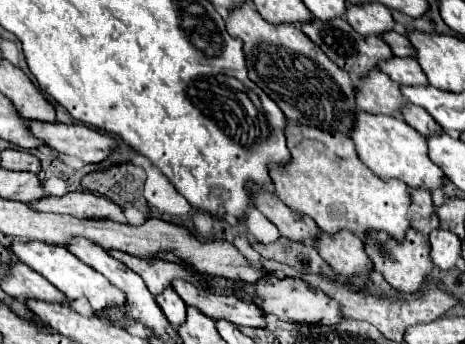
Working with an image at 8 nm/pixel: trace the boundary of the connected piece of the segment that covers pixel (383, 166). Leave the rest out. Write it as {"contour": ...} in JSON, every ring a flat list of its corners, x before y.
{"contour":[[358,110,354,118,354,130,350,132,350,138,354,140,358,158,374,170,384,180,396,178,408,184,410,188,426,188,436,190,442,188,444,172,428,158,426,154,426,138,418,134,412,126,408,126,404,120,386,116,386,114,366,114,364,110]]}

